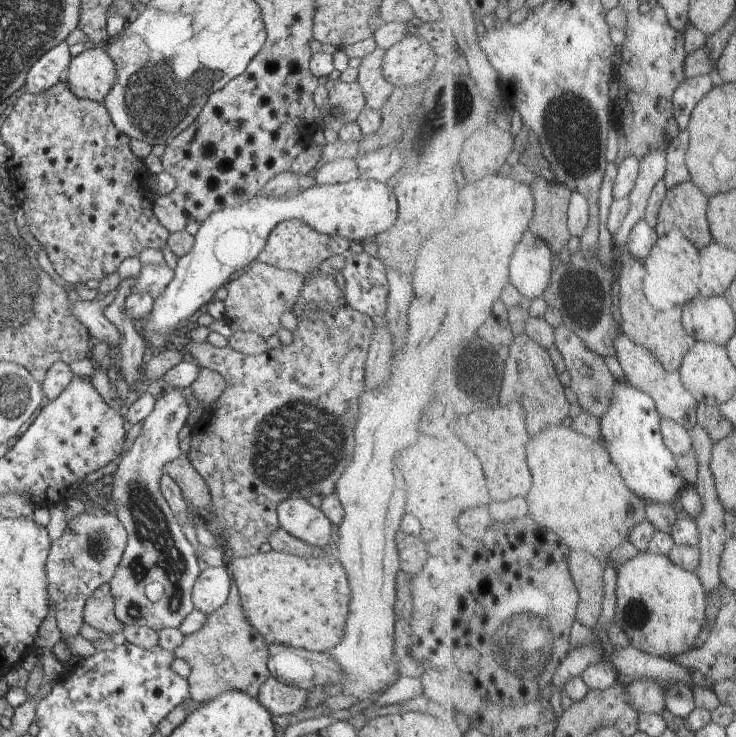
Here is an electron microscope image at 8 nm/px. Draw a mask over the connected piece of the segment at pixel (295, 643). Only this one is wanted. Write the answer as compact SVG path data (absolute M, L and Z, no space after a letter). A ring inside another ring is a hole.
M333 546L324 549L329 553L318 558L312 555L301 557L273 550L268 553L258 552L247 557L229 560L228 569L233 583L239 590L239 600L245 617L268 644L281 644L293 649L306 649L319 653L328 653L340 644L352 592L346 570L334 558L336 555Z

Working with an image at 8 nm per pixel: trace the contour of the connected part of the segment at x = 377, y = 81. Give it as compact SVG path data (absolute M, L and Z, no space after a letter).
M376 48L372 53L361 58L357 81L366 97L366 105L380 111L392 94L394 86L387 83L382 75L382 58L385 50Z

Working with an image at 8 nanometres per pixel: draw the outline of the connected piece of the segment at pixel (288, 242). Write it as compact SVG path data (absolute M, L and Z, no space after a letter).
M288 219L278 223L278 226L272 230L257 260L280 270L297 272L306 276L318 269L318 266L329 256L347 254L348 244L350 244L349 240L330 238L328 235L316 232L310 228L309 224L304 224L303 220Z

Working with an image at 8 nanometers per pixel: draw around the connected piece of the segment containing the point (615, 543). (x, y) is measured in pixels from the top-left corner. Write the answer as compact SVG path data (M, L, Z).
M573 426L550 428L530 442L530 464L536 486L527 496L531 515L558 532L573 549L586 550L608 561L634 529L649 519L649 501L626 482L603 441L576 432Z

